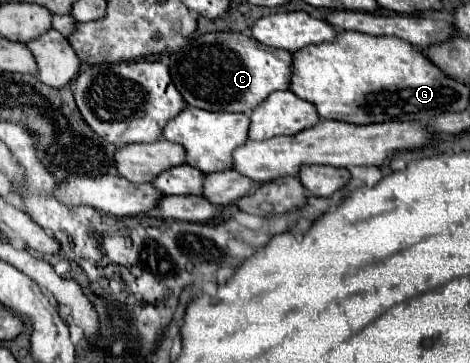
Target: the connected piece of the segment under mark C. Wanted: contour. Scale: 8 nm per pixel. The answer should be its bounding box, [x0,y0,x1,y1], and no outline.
[168,33,292,113]

